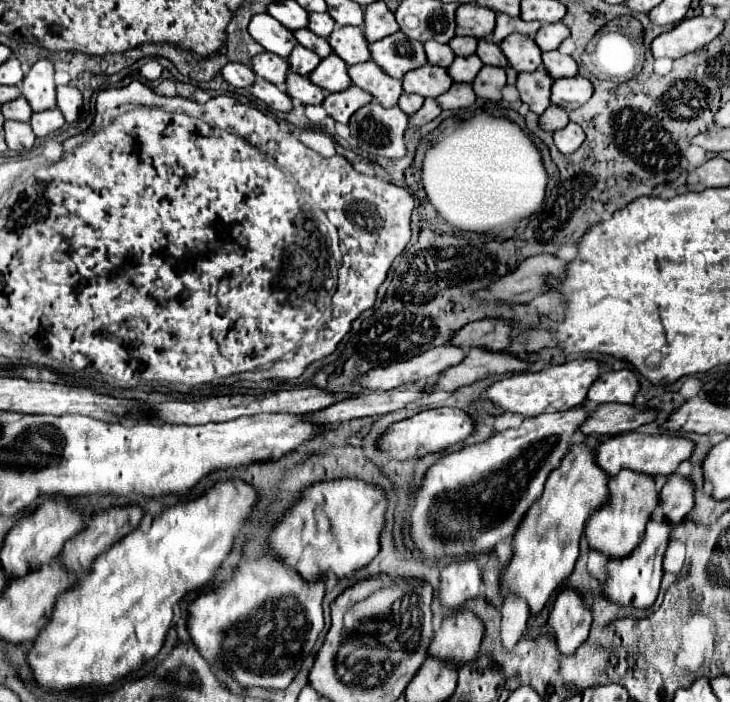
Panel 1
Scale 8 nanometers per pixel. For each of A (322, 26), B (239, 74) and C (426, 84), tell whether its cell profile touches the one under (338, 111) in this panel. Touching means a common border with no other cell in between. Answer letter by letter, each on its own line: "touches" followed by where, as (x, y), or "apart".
A: apart
B: apart
C: apart

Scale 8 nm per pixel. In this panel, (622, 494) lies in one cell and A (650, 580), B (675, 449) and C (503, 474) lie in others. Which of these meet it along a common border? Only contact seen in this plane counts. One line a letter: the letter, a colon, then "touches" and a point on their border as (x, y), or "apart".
A: touches (641, 539)
B: touches (633, 471)
C: apart

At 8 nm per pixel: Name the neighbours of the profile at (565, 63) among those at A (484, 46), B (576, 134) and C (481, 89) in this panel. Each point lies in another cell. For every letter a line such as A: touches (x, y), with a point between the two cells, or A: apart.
A: apart
B: apart
C: apart

